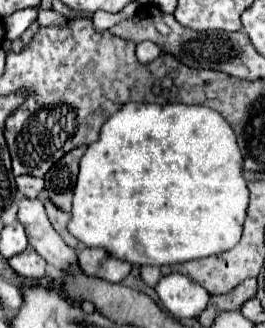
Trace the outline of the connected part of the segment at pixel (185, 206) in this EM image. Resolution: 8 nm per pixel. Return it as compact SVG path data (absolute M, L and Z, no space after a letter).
M128 102L126 106L122 106L116 114L112 114L108 118L108 122L102 126L100 138L86 148L86 152L80 160L80 172L78 172L78 182L74 188L68 232L84 246L104 248L110 256L120 258L132 266L166 266L166 264L178 264L178 262L188 262L188 260L196 260L196 258L206 258L212 254L222 254L222 252L234 248L242 236L246 208L248 208L248 188L246 188L246 180L242 176L242 154L240 154L240 148L236 142L236 134L232 132L230 124L216 110L206 108L206 106L186 106L186 104L160 106L160 104Z

